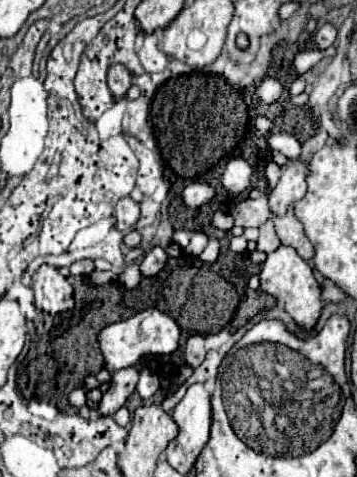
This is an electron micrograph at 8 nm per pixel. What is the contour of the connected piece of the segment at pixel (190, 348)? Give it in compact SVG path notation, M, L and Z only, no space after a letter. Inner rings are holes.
M194 334L187 339L187 345L185 345L185 361L187 361L187 365L191 365L191 367L201 365L206 353L203 336Z

